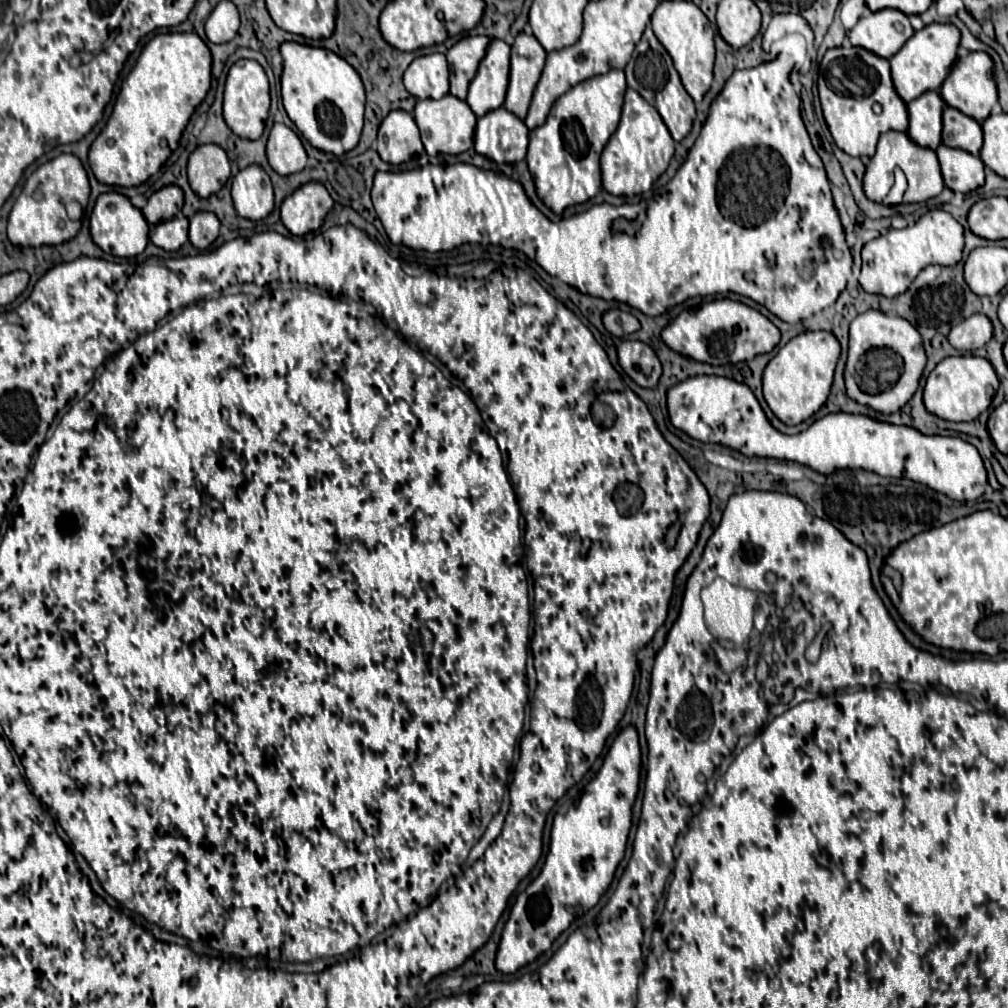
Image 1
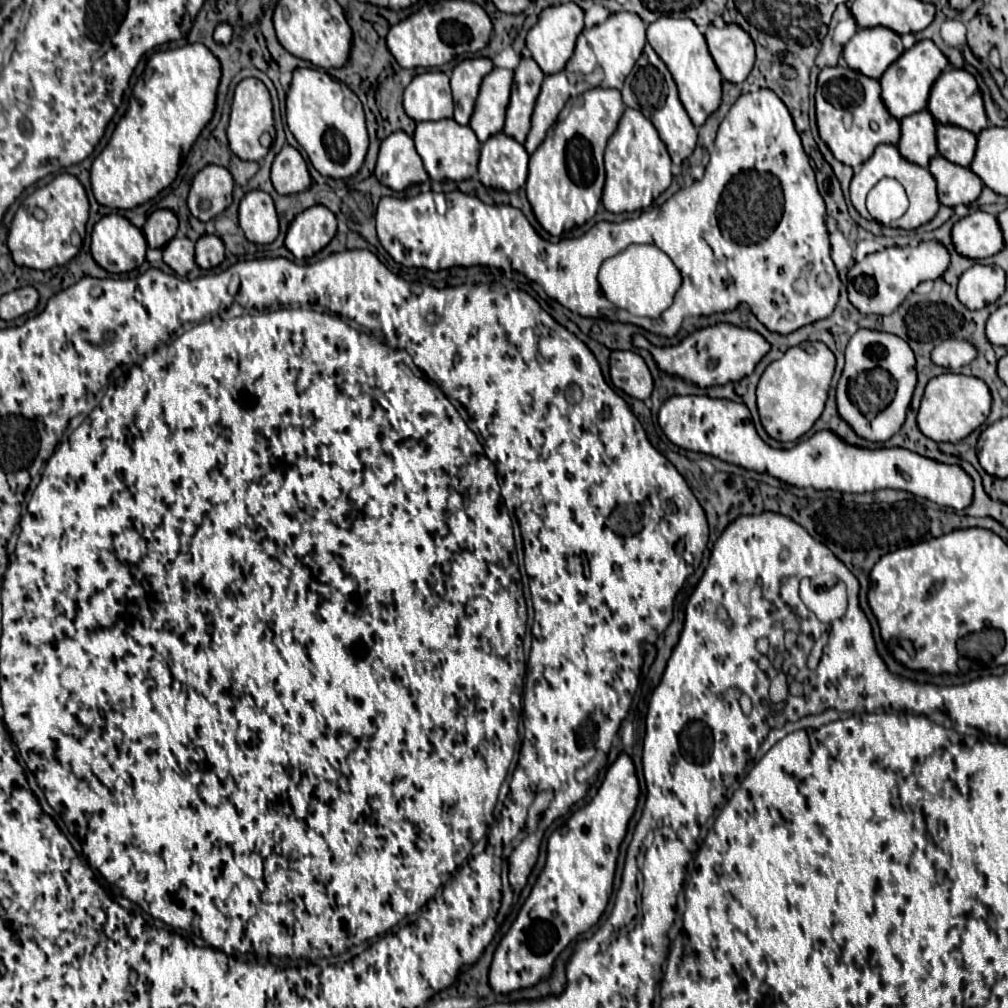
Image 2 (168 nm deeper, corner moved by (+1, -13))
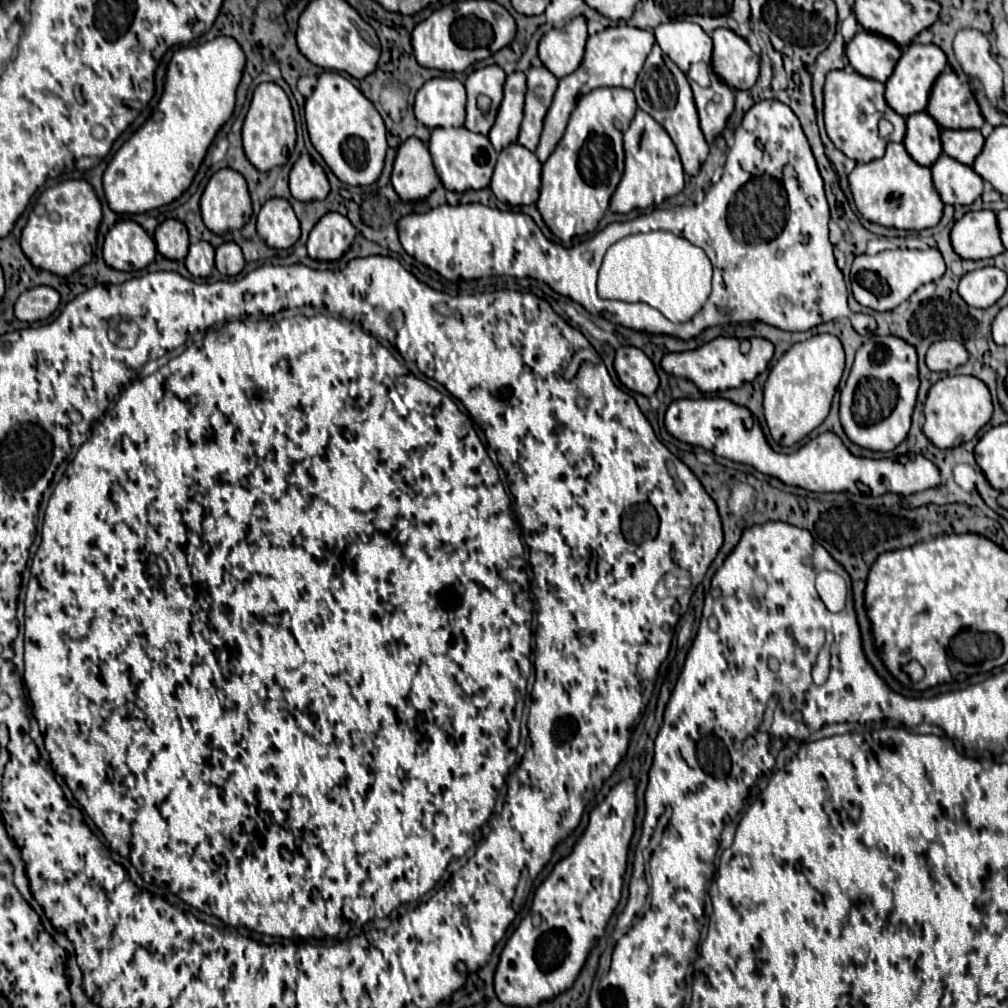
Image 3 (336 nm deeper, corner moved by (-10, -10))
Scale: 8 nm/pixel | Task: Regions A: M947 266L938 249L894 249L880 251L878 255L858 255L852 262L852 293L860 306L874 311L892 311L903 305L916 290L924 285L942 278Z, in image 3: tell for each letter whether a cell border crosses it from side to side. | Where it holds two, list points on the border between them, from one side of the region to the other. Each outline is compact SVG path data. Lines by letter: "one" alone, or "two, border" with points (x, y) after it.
A: one

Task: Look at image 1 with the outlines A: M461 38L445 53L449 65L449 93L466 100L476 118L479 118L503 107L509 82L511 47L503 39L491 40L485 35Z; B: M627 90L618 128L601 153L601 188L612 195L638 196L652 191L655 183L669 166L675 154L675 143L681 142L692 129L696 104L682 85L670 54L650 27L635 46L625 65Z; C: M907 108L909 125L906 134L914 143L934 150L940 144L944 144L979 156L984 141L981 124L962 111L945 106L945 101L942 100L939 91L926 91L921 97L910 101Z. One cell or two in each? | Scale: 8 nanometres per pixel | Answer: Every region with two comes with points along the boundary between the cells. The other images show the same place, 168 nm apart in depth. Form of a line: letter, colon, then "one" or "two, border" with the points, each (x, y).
A: two, border (491, 40), (487, 43), (476, 72), (469, 82), (465, 99)
B: two, border (628, 87), (635, 89), (657, 111), (675, 142)
C: two, border (945, 106), (942, 111), (941, 143)

